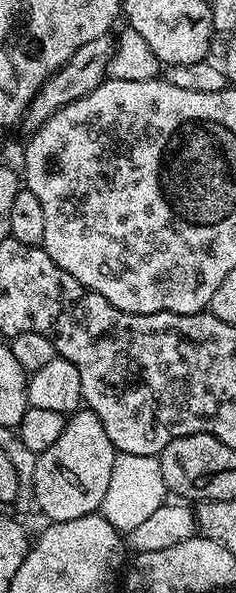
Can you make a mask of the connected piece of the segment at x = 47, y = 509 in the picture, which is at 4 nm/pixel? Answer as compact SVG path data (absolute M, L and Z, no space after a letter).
M88 409L74 411L68 416L59 439L37 456L34 491L40 514L46 516L46 520L62 523L100 512L117 455L111 445L111 437L107 437L107 429L103 429L103 421L99 421L97 414Z

